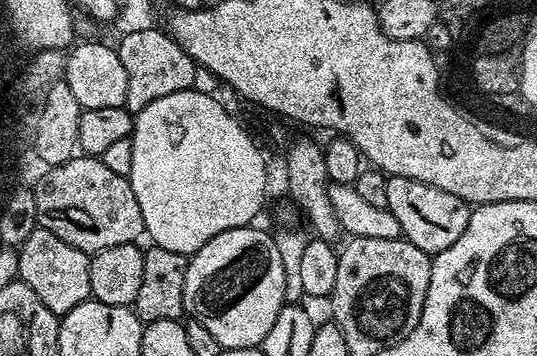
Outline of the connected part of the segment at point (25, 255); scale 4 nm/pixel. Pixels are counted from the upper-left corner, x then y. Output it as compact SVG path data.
M39 228L26 236L24 243L18 247L18 253L19 281L25 282L30 292L34 292L34 296L50 308L50 312L63 316L78 308L78 304L89 301L92 292L89 255L66 244L66 240L58 240L54 232Z

